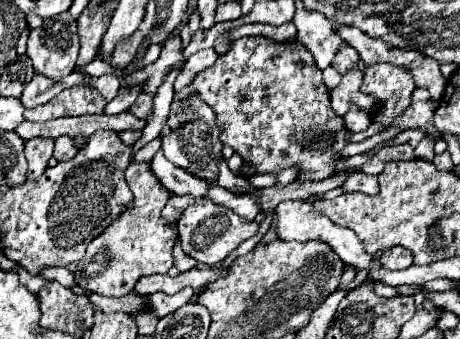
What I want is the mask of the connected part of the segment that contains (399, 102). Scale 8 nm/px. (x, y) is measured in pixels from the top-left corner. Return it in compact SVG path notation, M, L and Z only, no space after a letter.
M377 63L365 67L363 91L373 93L381 101L381 109L373 117L385 125L409 107L413 89L415 83L409 71L403 67L395 67L391 63Z

